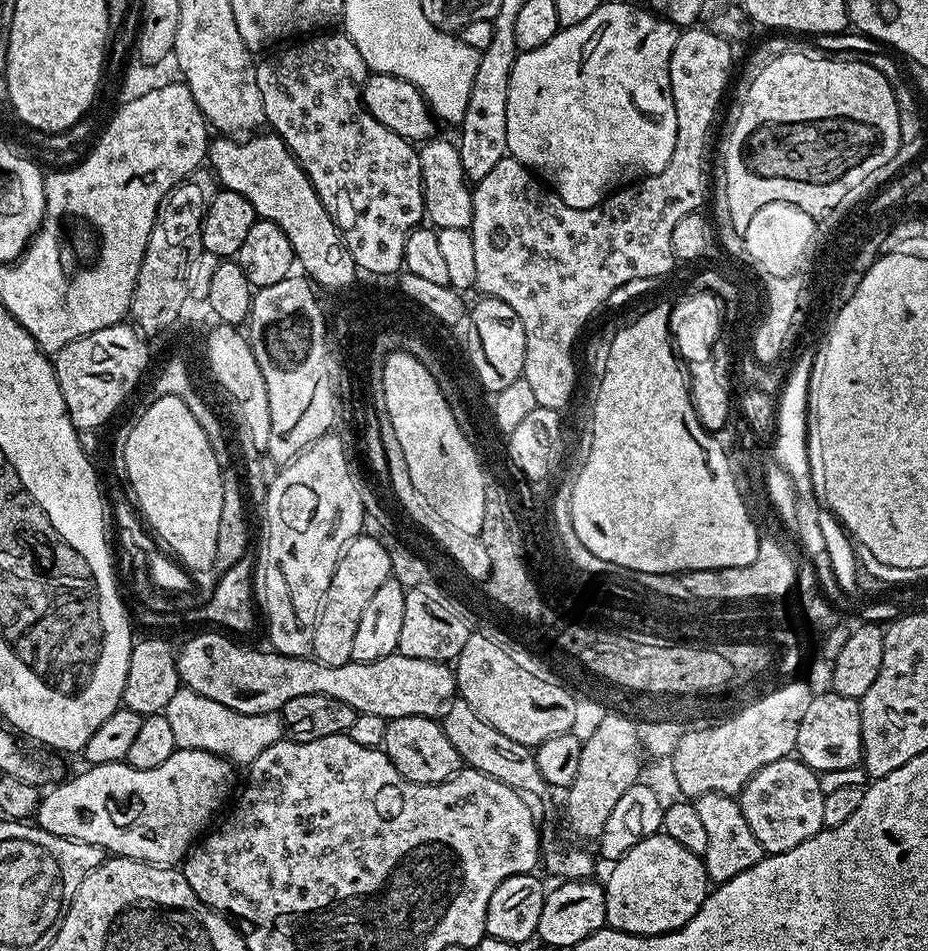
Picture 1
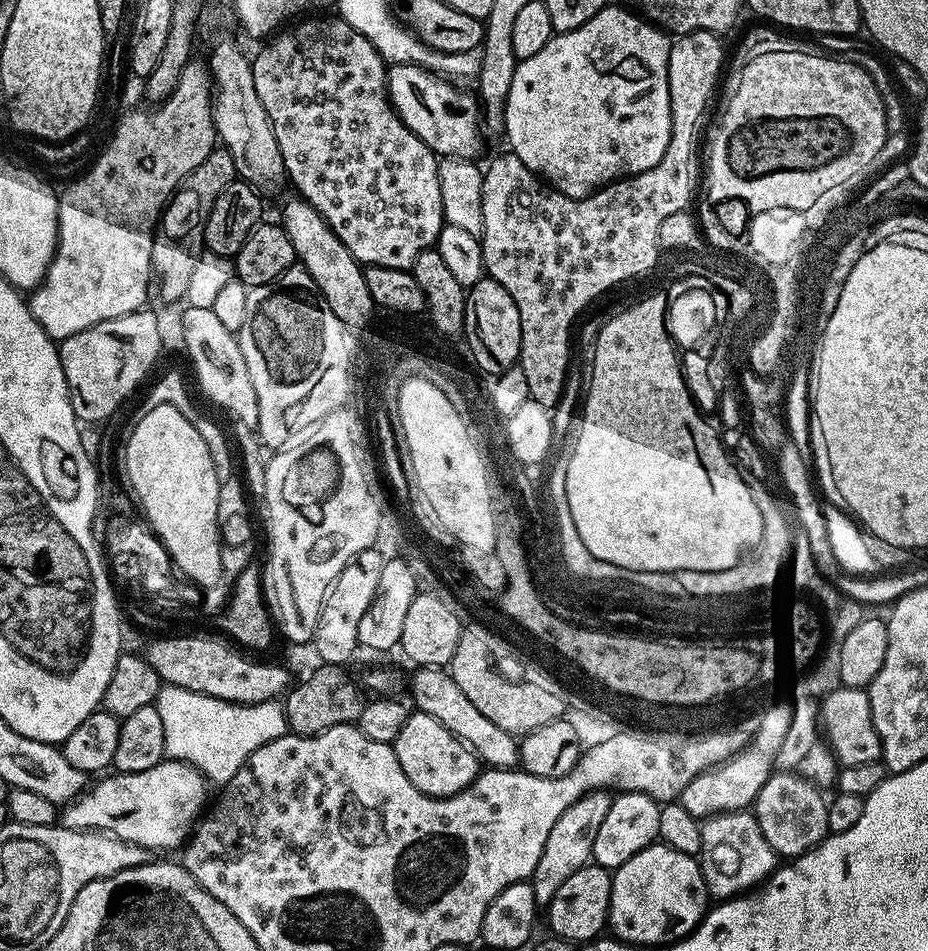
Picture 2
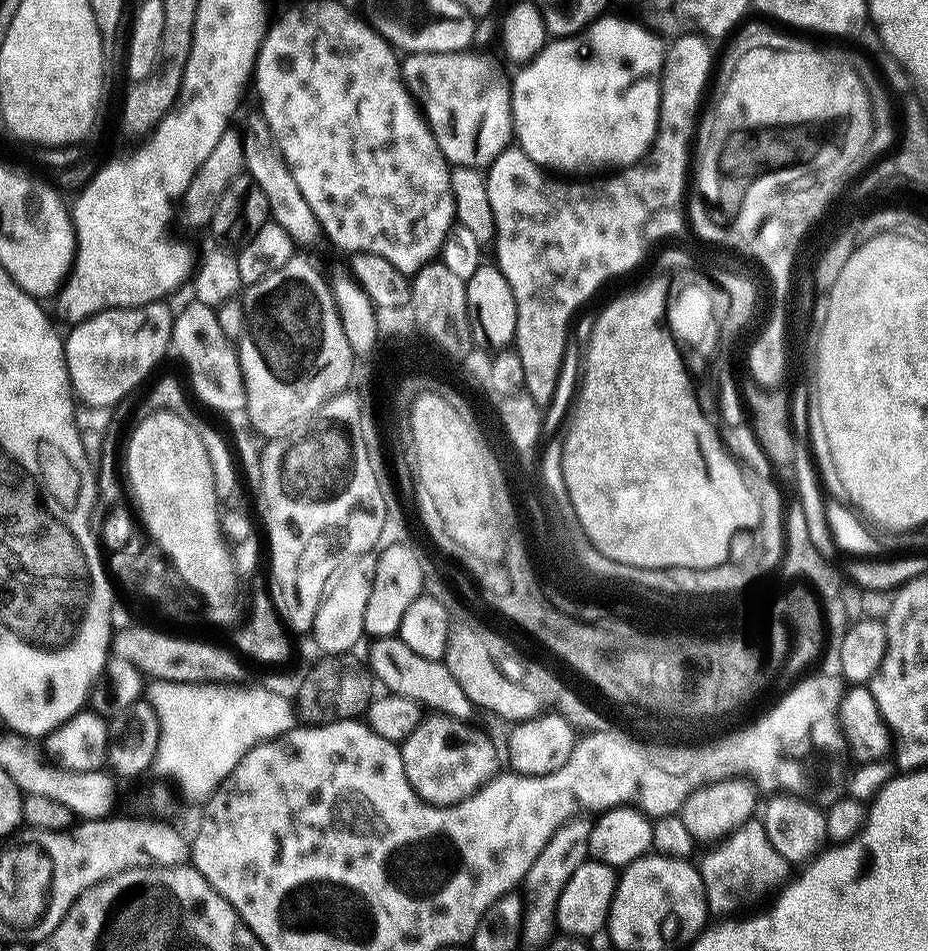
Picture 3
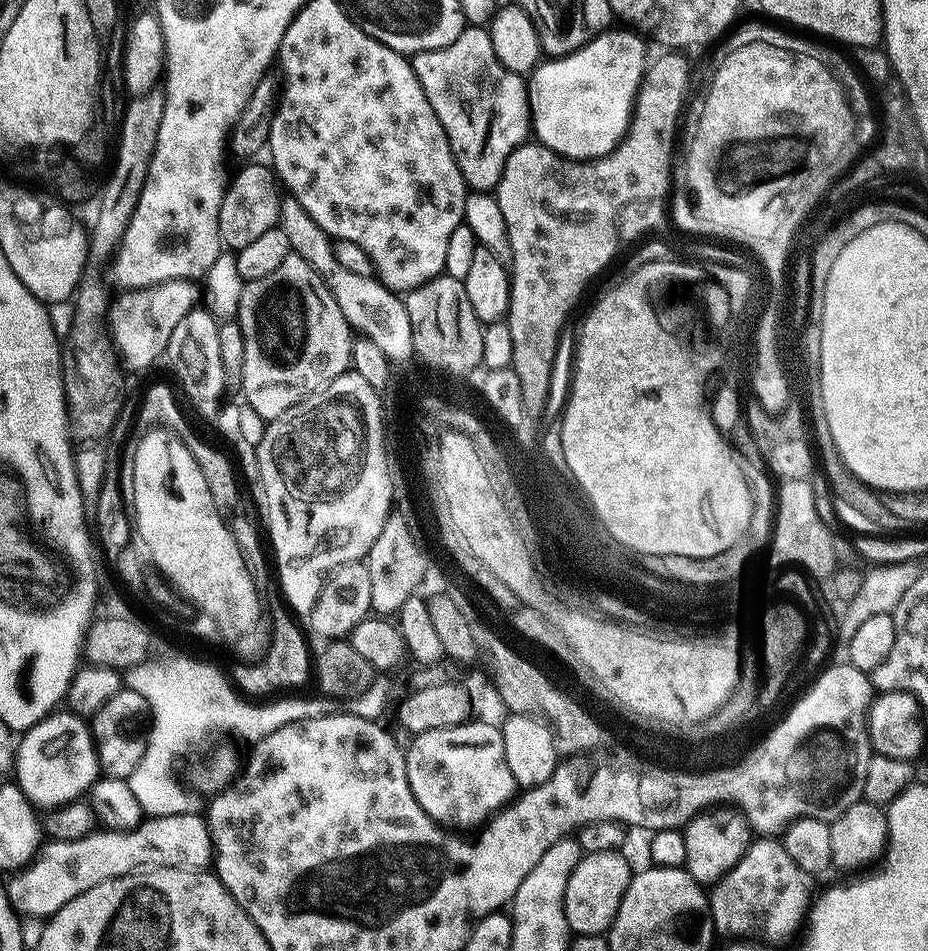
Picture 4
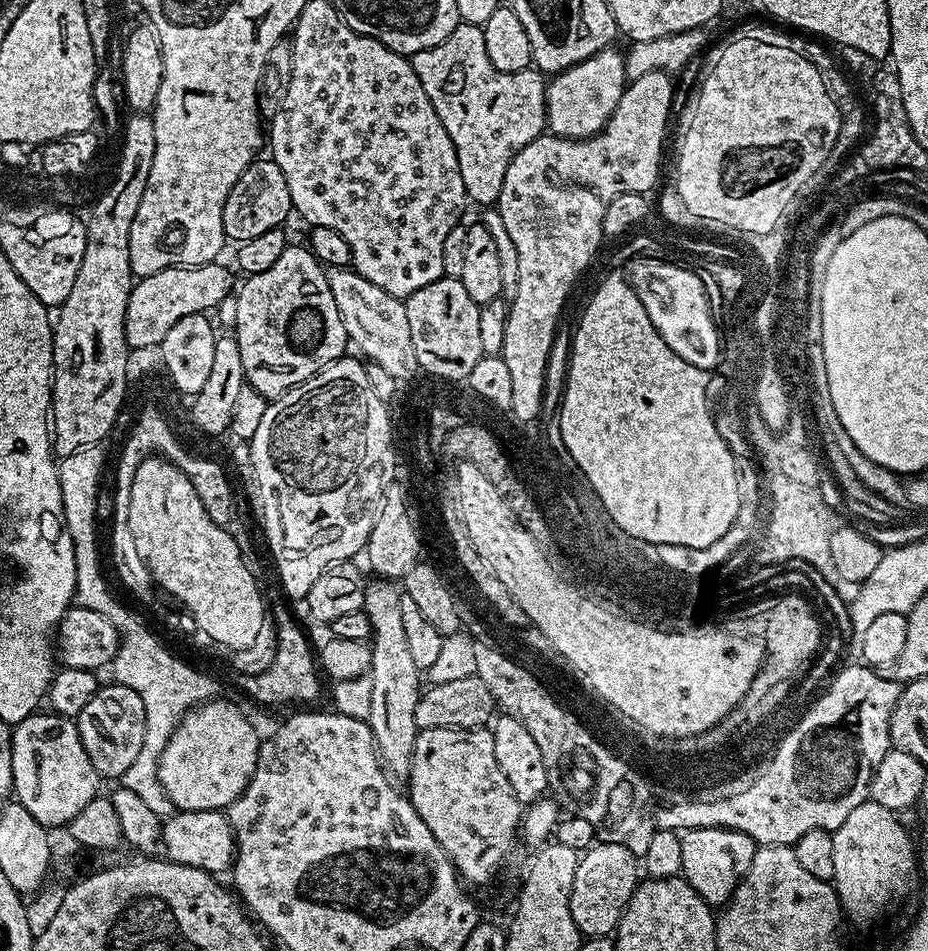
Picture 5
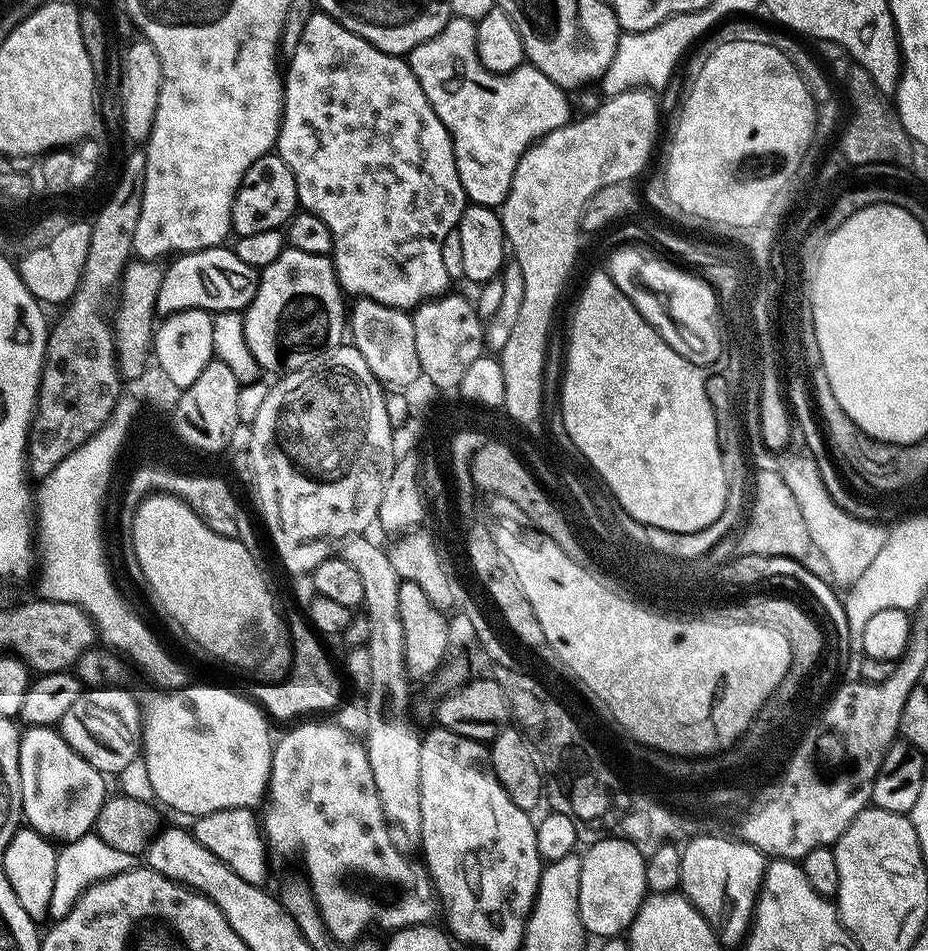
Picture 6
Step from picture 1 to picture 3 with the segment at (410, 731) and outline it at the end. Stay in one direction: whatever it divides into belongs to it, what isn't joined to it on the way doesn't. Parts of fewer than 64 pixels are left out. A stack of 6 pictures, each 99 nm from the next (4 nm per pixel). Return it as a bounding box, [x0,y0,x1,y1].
[400,714,502,806]

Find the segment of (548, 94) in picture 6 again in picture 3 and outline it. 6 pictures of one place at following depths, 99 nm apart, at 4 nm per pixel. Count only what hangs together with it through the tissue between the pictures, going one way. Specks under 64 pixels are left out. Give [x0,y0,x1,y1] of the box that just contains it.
[400,50,514,170]

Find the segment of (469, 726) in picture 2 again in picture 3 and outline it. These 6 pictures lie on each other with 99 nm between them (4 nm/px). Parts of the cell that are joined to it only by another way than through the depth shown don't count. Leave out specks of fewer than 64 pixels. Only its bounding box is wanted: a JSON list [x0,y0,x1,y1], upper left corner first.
[366,635,474,721]

